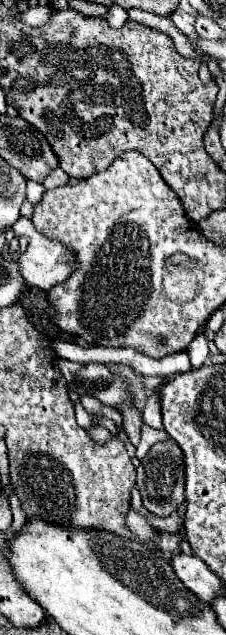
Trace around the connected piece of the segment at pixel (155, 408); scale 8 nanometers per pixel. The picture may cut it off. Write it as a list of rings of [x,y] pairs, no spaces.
[[[154,390],[148,400],[146,400],[146,406],[142,410],[142,416],[144,416],[144,422],[152,428],[162,428],[162,416],[160,416],[160,396],[156,396],[158,390]]]

